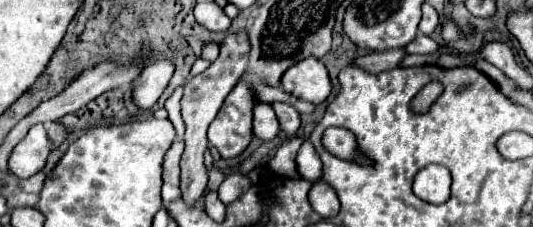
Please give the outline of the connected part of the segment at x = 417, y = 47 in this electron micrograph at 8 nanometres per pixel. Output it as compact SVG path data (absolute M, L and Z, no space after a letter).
M418 31L416 39L412 43L408 43L404 47L404 51L406 53L434 53L438 47L440 47L440 43L434 43L428 35L424 35L424 33Z

